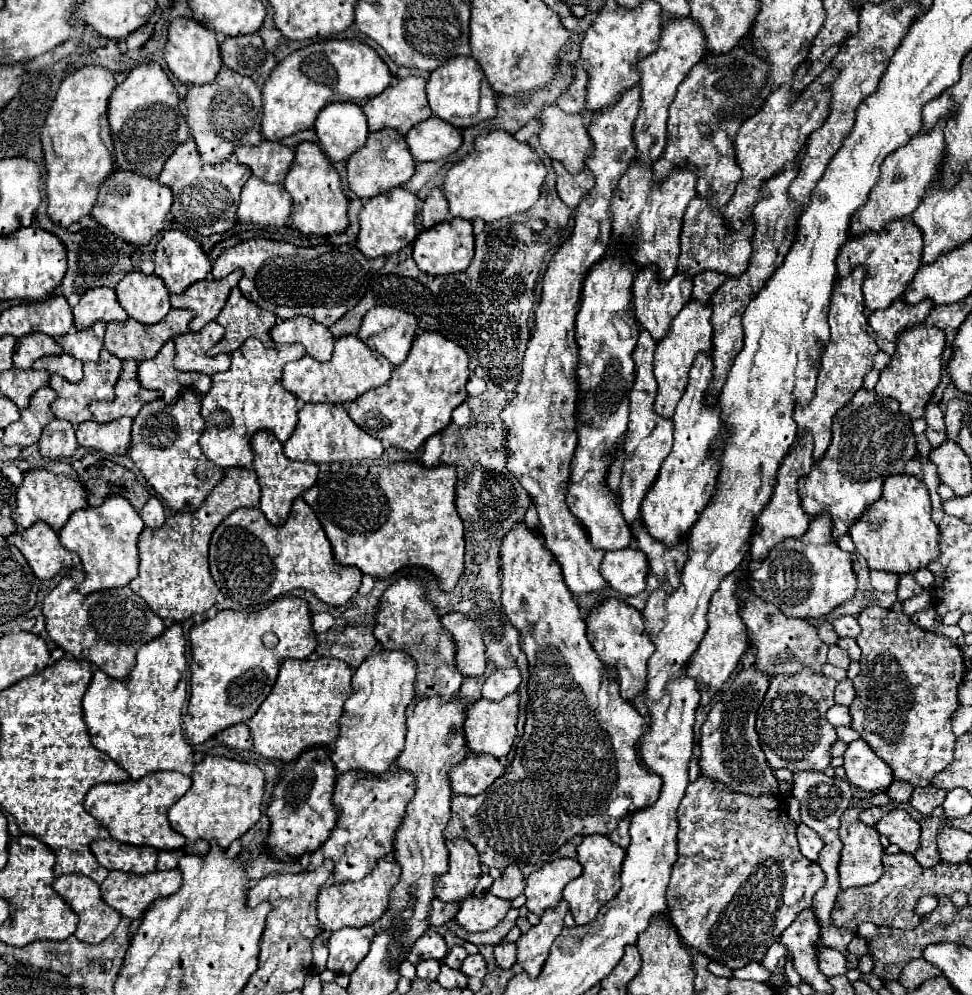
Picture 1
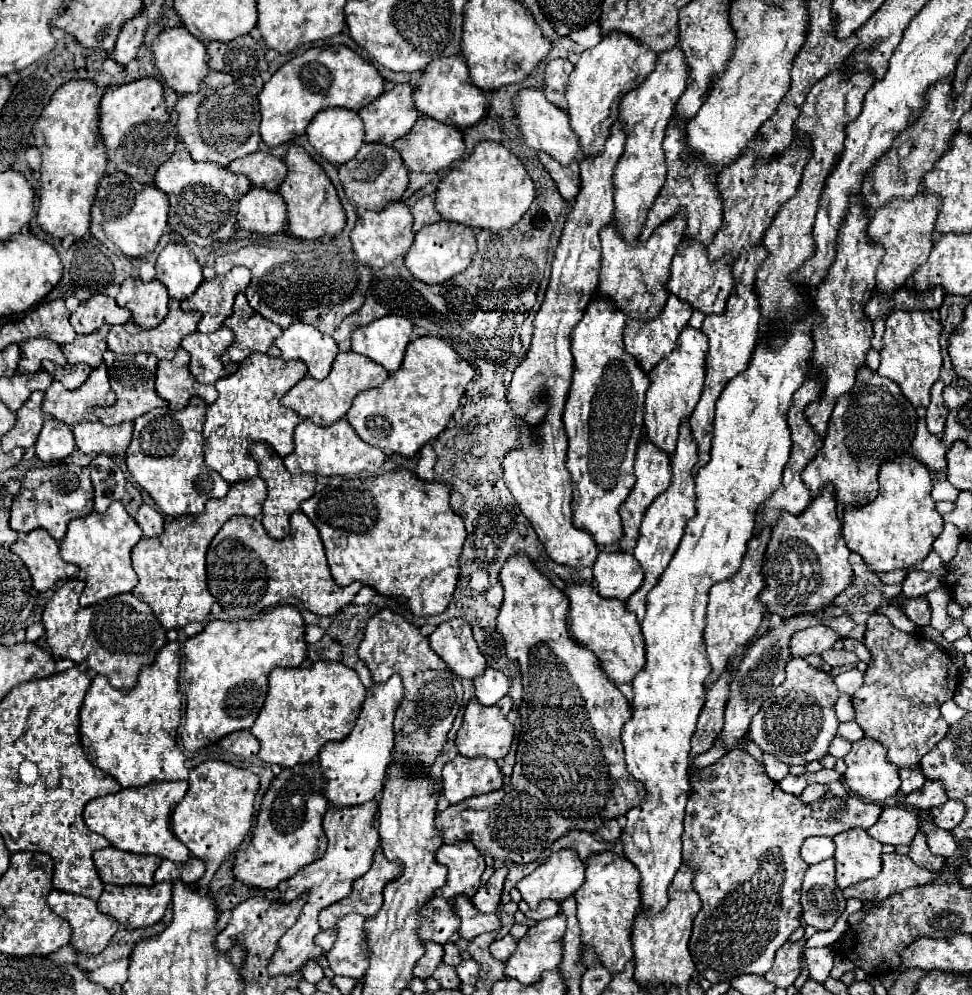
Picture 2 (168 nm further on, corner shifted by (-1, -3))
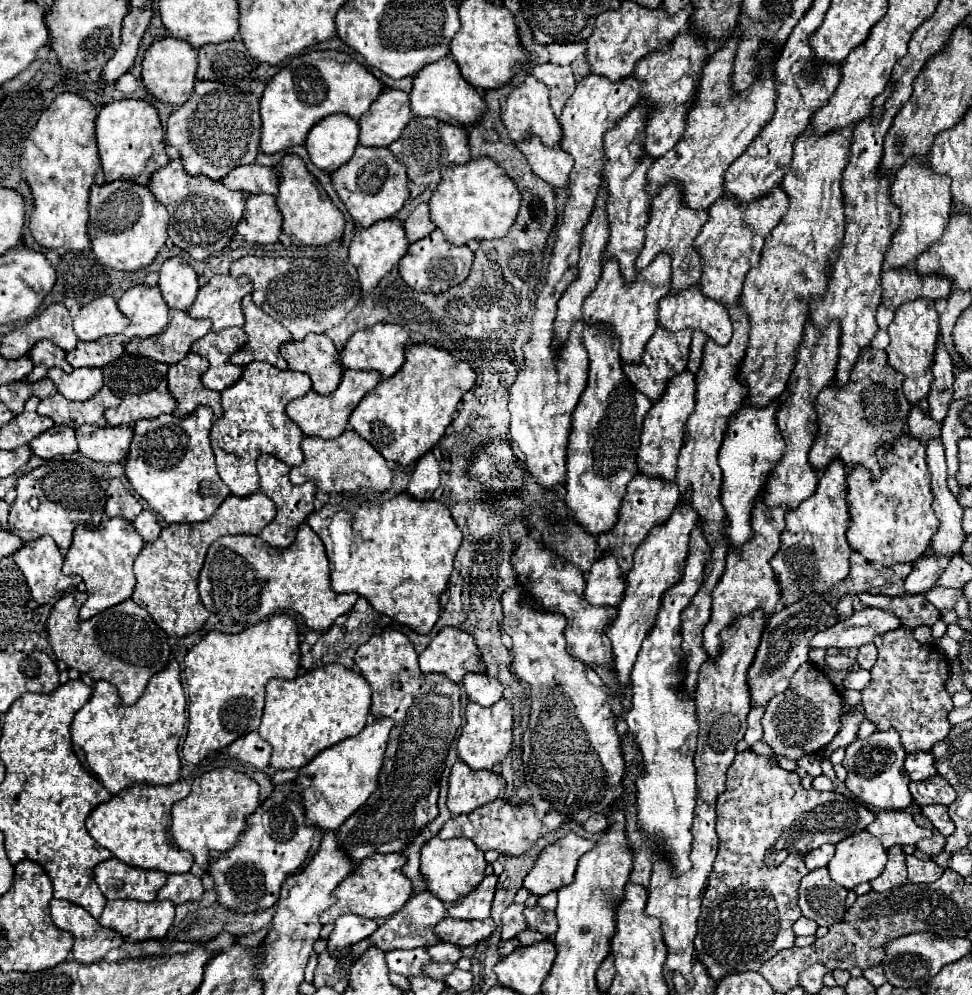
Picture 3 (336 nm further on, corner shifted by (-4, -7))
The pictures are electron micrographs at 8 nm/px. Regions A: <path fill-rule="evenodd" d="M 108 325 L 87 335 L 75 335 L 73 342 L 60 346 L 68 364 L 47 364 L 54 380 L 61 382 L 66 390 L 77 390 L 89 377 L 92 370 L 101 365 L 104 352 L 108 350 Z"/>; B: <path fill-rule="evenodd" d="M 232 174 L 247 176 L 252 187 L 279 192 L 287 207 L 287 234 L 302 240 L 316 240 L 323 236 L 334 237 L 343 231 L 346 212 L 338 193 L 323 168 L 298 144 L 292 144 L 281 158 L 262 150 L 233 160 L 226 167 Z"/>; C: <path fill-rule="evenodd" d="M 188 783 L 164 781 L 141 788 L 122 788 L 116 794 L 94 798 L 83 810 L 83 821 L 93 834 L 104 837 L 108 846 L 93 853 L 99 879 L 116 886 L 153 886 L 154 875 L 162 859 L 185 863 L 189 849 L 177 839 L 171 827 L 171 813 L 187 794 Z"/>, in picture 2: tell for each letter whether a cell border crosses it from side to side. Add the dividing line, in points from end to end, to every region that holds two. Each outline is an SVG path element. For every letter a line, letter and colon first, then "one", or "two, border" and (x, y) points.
A: two, border (68, 364), (81, 362), (94, 368)
B: two, border (283, 159), (286, 166), (286, 174), (276, 188), (276, 191)
C: two, border (108, 846), (132, 853), (157, 855), (161, 859)

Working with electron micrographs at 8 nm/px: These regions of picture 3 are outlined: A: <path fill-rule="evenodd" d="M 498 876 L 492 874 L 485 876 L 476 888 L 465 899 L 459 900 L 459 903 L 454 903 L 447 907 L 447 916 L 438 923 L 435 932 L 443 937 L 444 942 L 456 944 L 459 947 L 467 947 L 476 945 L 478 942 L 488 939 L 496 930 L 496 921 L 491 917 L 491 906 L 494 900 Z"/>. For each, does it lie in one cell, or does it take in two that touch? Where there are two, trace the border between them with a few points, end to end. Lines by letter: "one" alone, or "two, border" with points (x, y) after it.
A: two, border (447, 915), (461, 919), (484, 919), (488, 916), (490, 917)

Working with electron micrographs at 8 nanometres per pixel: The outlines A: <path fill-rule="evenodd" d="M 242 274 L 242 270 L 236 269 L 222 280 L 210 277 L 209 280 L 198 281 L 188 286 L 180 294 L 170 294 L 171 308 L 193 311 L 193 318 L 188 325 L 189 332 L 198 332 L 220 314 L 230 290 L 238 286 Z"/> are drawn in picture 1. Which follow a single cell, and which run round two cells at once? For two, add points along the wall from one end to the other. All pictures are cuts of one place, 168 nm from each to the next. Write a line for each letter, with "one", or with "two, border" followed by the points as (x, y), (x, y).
A: one

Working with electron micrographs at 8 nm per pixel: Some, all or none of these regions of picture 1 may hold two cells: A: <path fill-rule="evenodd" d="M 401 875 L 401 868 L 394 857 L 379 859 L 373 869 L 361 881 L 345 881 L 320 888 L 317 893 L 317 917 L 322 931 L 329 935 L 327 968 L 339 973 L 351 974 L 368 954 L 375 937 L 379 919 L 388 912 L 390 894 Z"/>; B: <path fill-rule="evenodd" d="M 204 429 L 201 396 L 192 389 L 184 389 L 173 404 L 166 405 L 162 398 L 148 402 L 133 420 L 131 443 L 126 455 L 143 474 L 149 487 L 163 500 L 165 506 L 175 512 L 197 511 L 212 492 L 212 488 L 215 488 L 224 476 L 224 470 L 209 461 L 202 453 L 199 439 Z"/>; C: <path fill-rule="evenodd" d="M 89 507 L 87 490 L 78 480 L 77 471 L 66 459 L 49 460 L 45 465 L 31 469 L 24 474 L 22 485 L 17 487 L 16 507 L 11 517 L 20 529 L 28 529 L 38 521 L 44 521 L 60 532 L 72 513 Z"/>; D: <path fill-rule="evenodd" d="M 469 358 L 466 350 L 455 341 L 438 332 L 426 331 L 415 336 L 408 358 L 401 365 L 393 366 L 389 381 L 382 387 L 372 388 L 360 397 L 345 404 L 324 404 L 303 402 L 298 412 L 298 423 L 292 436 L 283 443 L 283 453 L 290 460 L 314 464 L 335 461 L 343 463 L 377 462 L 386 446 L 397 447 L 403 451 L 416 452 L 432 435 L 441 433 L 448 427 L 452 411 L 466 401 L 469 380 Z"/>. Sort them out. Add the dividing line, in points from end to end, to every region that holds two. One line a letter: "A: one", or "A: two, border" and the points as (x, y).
A: two, border (375, 925), (369, 923), (361, 926), (343, 926), (328, 933)
B: one
C: one
D: two, border (347, 405), (347, 414), (366, 432), (378, 438), (386, 445)

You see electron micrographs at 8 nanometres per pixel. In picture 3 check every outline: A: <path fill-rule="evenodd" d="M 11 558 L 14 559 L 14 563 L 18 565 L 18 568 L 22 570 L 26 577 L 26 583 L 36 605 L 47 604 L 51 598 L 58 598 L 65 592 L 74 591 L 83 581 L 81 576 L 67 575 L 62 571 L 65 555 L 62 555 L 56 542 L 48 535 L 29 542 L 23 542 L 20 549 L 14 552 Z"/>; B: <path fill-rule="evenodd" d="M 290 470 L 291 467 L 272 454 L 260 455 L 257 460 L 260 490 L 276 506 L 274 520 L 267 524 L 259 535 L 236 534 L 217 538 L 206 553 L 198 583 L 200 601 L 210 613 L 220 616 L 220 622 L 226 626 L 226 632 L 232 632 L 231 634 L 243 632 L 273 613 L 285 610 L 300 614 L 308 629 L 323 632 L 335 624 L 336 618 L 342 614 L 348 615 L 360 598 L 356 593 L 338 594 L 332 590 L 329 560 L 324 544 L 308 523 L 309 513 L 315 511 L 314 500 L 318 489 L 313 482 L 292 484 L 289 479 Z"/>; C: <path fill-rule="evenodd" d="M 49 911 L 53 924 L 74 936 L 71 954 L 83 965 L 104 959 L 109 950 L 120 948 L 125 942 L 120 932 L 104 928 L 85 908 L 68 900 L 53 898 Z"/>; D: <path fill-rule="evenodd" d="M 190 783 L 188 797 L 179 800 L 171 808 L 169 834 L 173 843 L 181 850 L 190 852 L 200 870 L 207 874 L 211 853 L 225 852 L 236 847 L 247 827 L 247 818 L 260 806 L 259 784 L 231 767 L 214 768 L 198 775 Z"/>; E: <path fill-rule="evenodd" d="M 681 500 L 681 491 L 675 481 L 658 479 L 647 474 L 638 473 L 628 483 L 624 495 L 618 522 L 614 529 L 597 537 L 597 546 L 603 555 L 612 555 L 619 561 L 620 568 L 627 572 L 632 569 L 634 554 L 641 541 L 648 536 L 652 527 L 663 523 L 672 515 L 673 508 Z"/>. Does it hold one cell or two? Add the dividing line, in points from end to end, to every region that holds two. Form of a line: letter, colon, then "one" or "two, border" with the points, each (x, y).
A: one
B: two, border (307, 521), (305, 520), (297, 528), (295, 538), (286, 547), (275, 547), (258, 535)
C: one
D: one
E: one

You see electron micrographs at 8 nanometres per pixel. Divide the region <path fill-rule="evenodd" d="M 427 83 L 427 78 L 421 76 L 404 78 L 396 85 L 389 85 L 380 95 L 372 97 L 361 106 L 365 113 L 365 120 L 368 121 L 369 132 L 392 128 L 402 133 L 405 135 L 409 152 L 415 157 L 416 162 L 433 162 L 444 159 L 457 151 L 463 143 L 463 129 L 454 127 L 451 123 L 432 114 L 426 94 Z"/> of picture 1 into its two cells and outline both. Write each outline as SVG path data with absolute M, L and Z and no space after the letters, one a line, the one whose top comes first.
M421 76L407 77L398 81L396 85L389 85L380 95L376 95L376 97L365 102L361 109L365 113L365 120L368 121L369 132L392 128L402 135L406 135L414 125L432 117L432 109L428 104L426 94L427 83L427 78Z
M432 114L409 129L405 141L416 162L433 162L459 149L463 143L462 130Z

